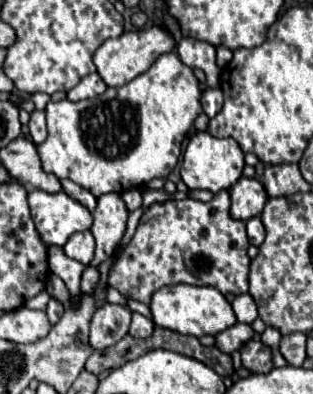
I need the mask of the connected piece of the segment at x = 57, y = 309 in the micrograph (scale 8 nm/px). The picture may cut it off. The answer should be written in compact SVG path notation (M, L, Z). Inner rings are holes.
M51 299L51 301L49 301L49 305L47 305L47 315L49 315L51 325L55 325L55 323L61 319L61 315L63 315L63 305L61 305L59 301Z

